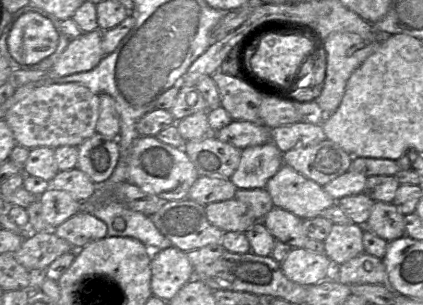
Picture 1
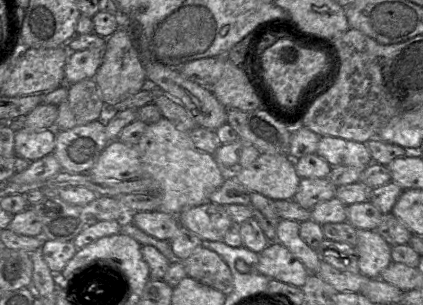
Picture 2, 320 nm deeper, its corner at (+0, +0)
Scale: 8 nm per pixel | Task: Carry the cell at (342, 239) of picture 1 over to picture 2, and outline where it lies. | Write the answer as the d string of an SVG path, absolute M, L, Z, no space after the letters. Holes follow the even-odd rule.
M356 229L354 246L358 255L359 273L368 278L379 278L392 262L391 246L373 230Z

